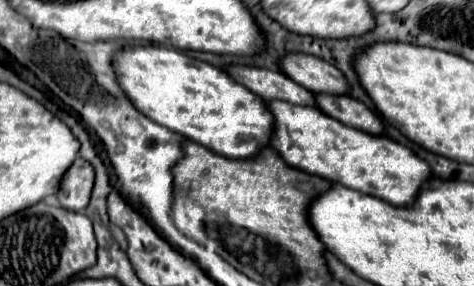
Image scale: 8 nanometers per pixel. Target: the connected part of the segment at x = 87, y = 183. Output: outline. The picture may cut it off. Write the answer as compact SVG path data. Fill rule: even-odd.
M77 158L73 166L69 168L69 172L65 174L63 184L57 192L59 204L73 212L85 210L85 206L89 204L91 192L93 192L93 182L95 182L93 166L87 160Z

